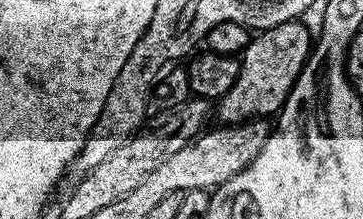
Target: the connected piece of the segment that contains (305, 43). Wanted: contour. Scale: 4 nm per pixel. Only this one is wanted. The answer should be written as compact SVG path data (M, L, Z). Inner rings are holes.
M300 20L278 22L277 25L251 37L250 43L240 54L242 67L236 84L216 102L216 114L223 123L245 122L259 116L274 116L286 103L286 97L296 84L312 49L310 30Z

